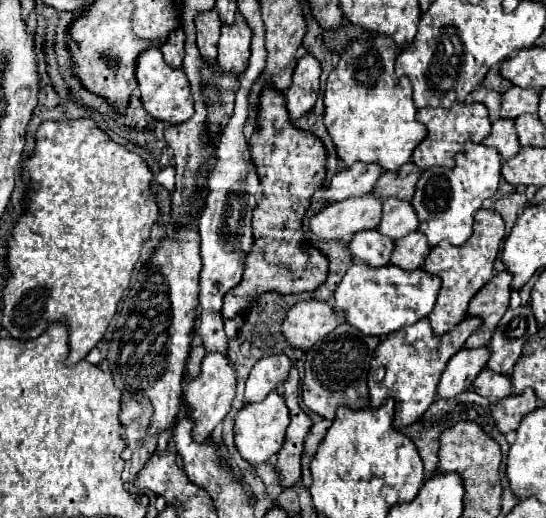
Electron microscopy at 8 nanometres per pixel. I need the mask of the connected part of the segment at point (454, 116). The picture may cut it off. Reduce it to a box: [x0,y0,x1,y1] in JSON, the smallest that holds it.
[412,103,490,171]

